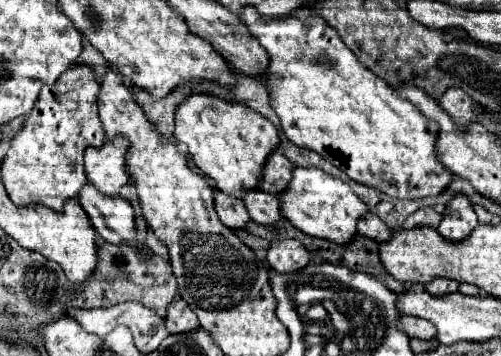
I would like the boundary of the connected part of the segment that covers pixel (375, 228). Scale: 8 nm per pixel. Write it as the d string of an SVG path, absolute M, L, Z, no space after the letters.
M367 214L367 216L359 218L359 222L357 222L357 232L359 232L361 236L367 236L367 238L375 240L375 242L385 242L385 240L391 238L391 230L389 230L387 224L385 224L379 216L375 216L375 214Z

